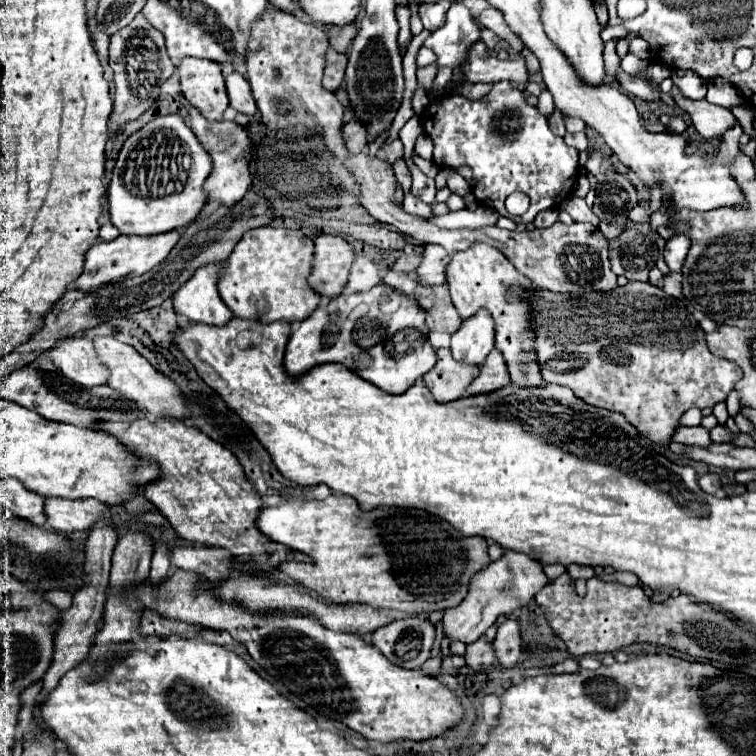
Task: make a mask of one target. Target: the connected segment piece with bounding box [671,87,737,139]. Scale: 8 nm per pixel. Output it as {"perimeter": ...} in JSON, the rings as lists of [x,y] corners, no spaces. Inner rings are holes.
{"perimeter":[[[673,87],[671,93],[673,93],[677,105],[691,115],[691,121],[703,139],[723,135],[729,127],[733,127],[733,123],[737,123],[735,115],[721,105],[713,105],[707,99],[687,101],[685,97],[681,97],[677,87]]]}

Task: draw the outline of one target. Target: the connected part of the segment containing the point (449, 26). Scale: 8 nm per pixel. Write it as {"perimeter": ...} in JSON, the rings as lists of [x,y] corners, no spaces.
{"perimeter":[[[453,3],[447,11],[447,21],[441,29],[433,31],[423,46],[437,55],[437,69],[463,67],[469,49],[481,39],[481,25],[463,3]]]}

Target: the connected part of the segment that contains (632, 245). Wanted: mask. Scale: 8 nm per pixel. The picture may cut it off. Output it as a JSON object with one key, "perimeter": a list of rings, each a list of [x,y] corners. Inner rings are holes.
{"perimeter":[[[635,225],[609,241],[611,269],[615,275],[625,275],[629,281],[647,281],[651,267],[657,261],[657,233],[651,225]]]}

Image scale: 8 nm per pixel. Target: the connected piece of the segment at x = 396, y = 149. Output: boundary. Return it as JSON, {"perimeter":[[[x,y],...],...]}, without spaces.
{"perimeter":[[[395,139],[395,141],[391,143],[391,145],[387,145],[387,147],[379,149],[379,151],[377,151],[377,157],[379,157],[381,161],[387,161],[387,163],[393,163],[395,159],[403,157],[403,143],[401,143],[399,139]]]}

